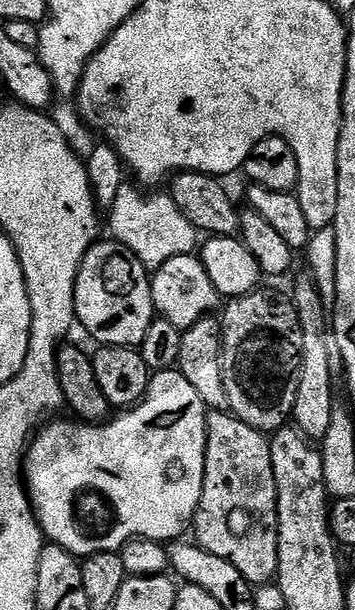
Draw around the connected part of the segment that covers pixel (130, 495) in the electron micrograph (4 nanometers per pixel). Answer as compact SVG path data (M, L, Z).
M176 368L174 370L154 371L151 375L151 382L147 386L147 395L144 396L142 402L116 413L114 417L102 424L92 424L82 420L48 421L32 437L25 455L25 485L31 495L31 505L35 508L35 516L39 519L39 526L44 532L46 541L65 548L65 552L69 552L74 558L86 560L98 554L119 552L127 542L135 539L147 538L149 541L162 544L170 544L182 539L186 535L183 533L186 530L188 533L189 527L194 523L195 513L199 511L203 477L205 476L205 456L209 452L207 414L209 415L209 408L203 403L201 396L197 396L197 388L193 388L193 384L189 384L189 380L185 380L183 373Z

